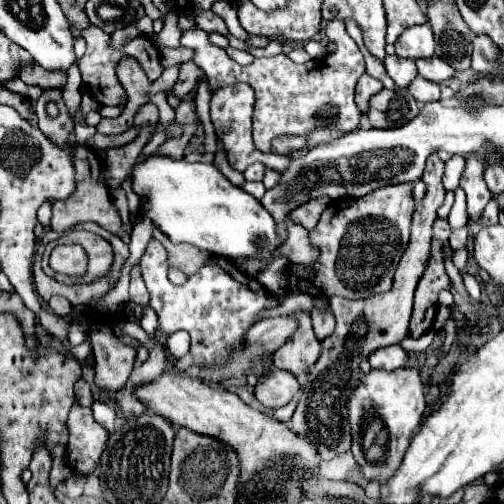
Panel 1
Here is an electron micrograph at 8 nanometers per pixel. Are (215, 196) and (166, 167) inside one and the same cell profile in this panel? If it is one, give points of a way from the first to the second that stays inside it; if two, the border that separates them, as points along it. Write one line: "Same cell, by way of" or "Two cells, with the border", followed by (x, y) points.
Same cell, by way of (191, 186)

